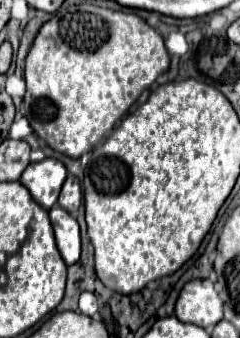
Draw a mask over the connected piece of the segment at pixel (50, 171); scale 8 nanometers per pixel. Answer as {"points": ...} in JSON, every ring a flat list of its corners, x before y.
{"points":[[43,159,39,163,31,163,23,171,21,183,29,189,29,193,41,207,51,209,59,197,65,175,67,175,67,169,61,161]]}

